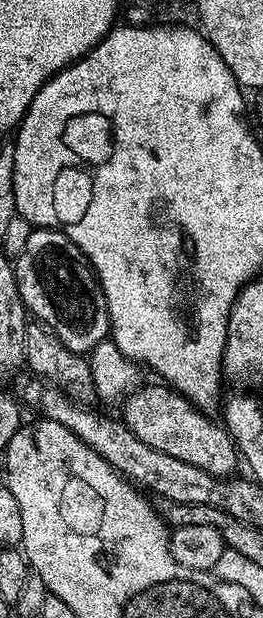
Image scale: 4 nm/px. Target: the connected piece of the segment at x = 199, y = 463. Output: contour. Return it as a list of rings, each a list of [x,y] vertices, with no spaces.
[[[142,385],[124,399],[125,427],[135,432],[135,436],[139,436],[143,444],[153,450],[167,452],[167,456],[175,456],[175,460],[183,460],[195,468],[203,468],[209,474],[232,475],[236,471],[233,469],[236,468],[237,462],[239,466],[239,451],[224,425],[220,421],[212,422],[208,413],[198,410],[172,386],[157,385],[161,386]]]

